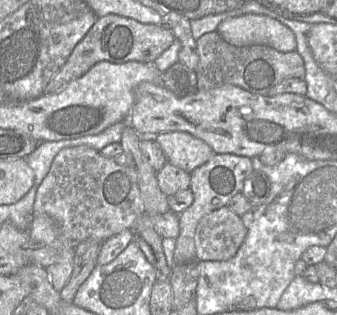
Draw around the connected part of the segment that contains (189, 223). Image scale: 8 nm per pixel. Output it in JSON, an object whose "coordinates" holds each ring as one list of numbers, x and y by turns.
{"coordinates":[[214,154,209,161,190,173,189,189,193,193,193,203,179,215,180,233,176,238,174,264,182,265,197,260,195,250,195,230,206,214,227,206,229,201,242,191,244,180,254,171,251,158,234,154]]}

